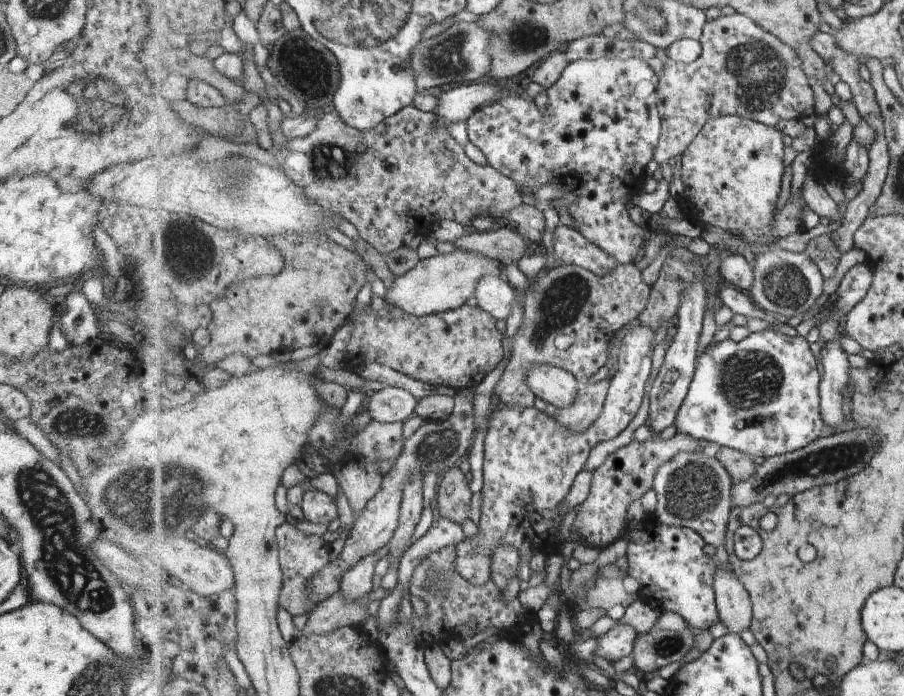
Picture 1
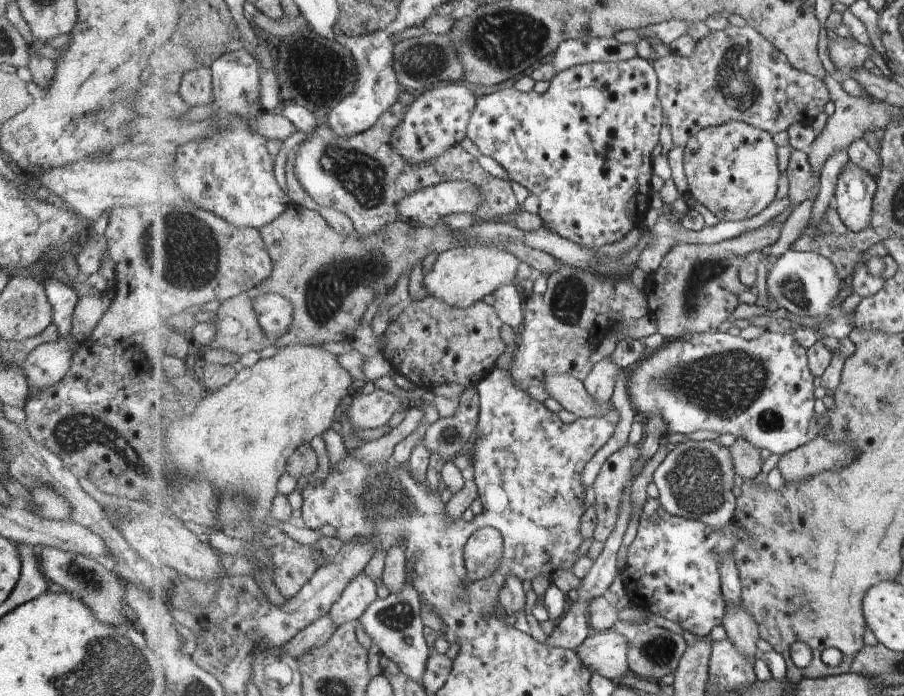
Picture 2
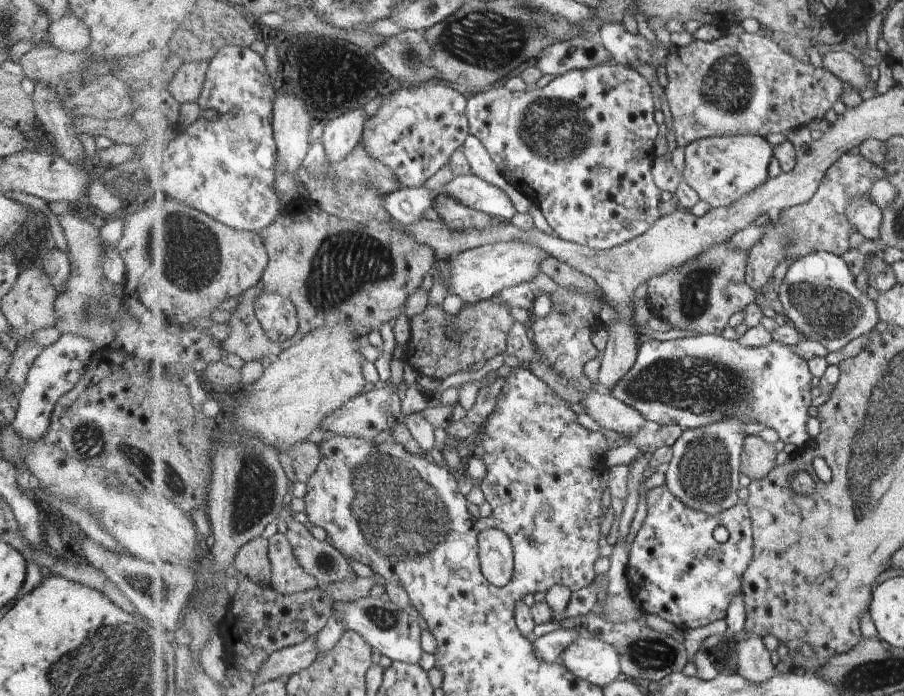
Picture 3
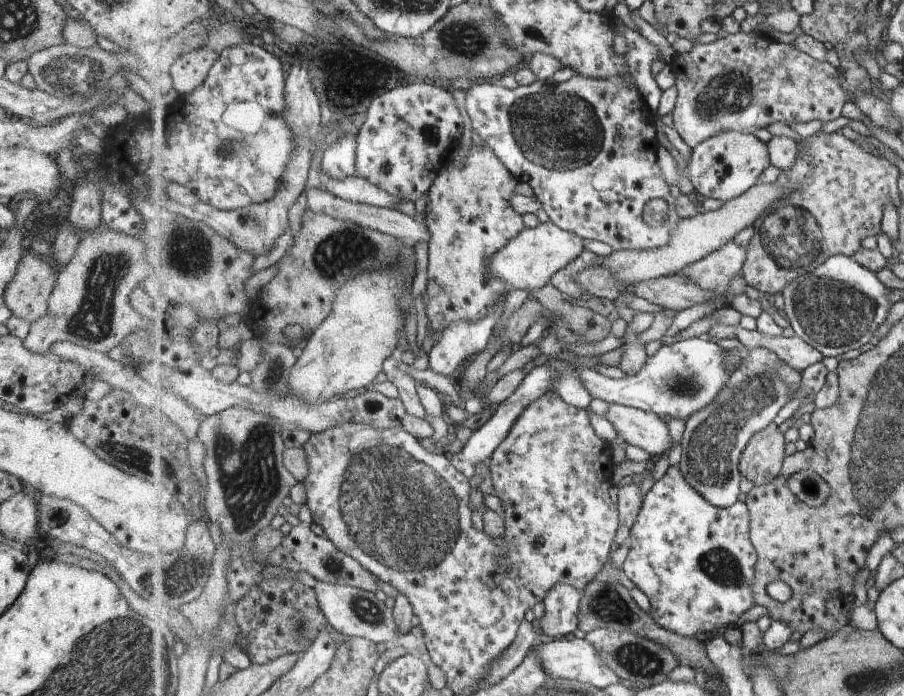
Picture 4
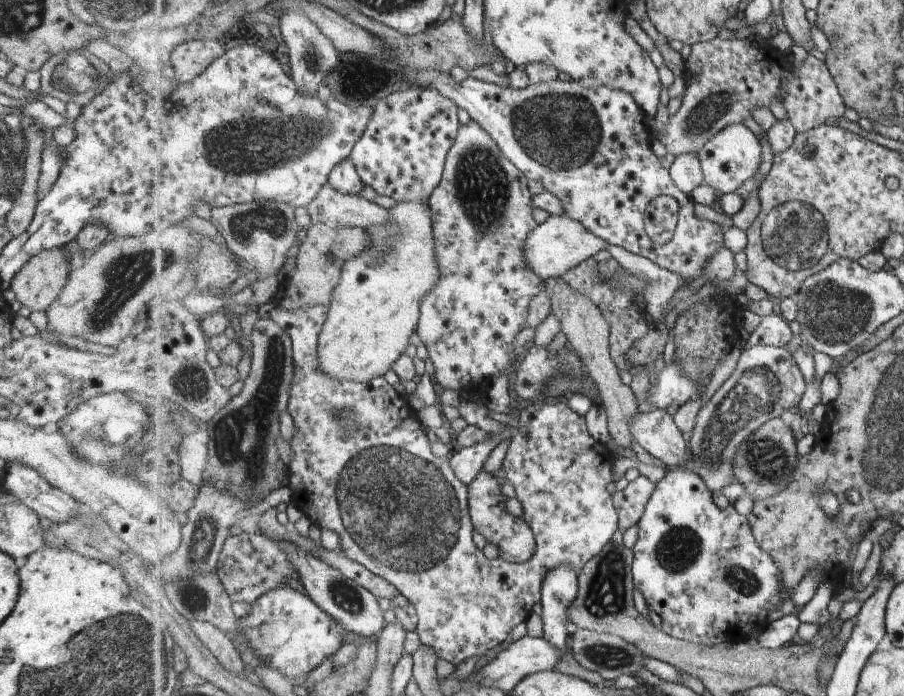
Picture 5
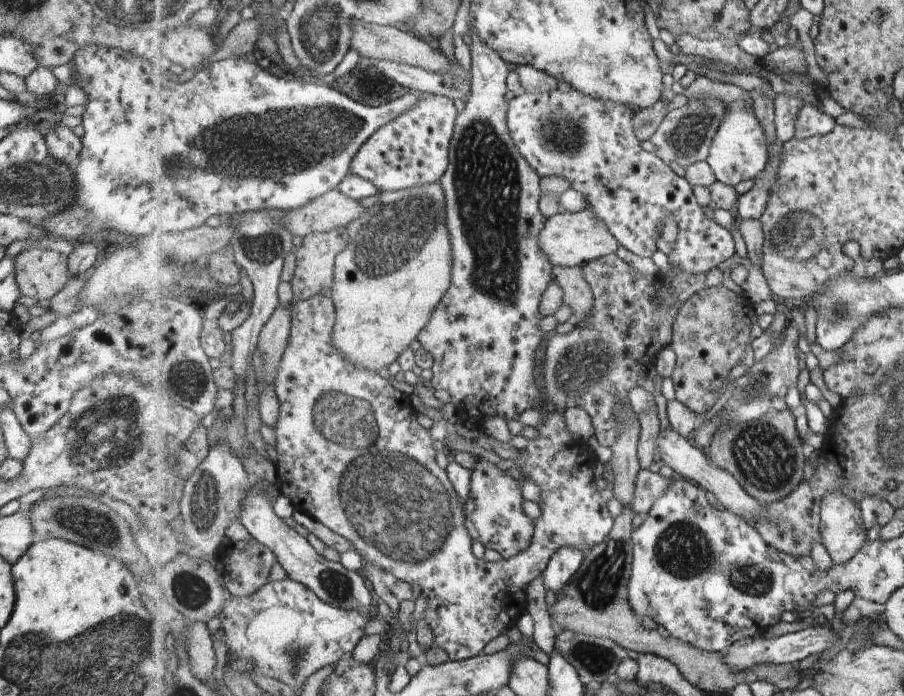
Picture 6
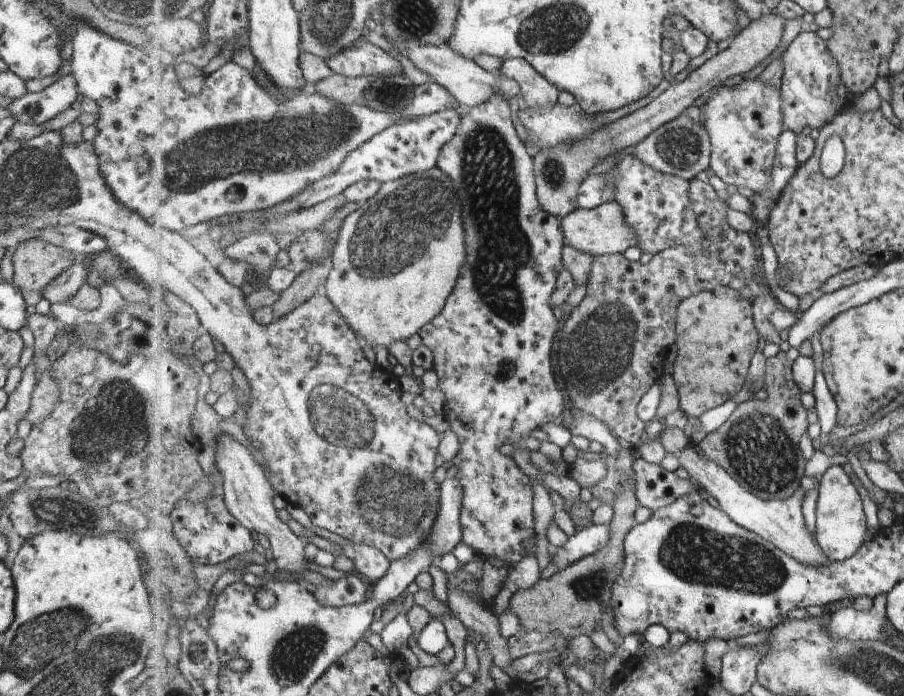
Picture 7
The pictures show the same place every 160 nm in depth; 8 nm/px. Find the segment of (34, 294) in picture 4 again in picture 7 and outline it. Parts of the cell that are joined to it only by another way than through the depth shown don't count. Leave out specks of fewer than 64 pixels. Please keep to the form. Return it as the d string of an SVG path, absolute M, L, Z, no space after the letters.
M36 239L17 244L10 257L12 285L19 291L39 292L49 281L74 263L74 253L53 243Z

